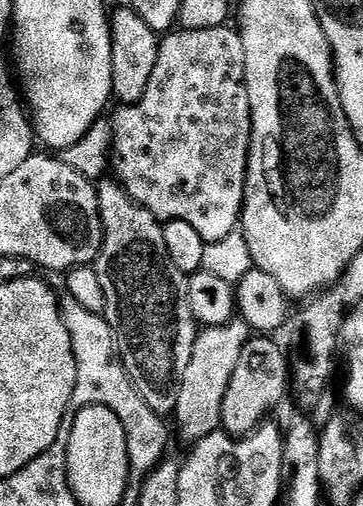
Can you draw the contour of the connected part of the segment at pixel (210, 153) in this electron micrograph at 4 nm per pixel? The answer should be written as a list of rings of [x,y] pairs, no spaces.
[[[226,25],[215,29],[195,29],[186,31],[174,29],[160,40],[159,57],[155,61],[155,73],[151,73],[151,81],[147,81],[147,93],[137,103],[118,106],[117,116],[112,116],[113,150],[111,152],[112,170],[117,170],[116,182],[124,187],[126,193],[135,202],[147,209],[155,218],[168,221],[187,221],[199,237],[203,237],[206,244],[223,241],[233,231],[238,230],[241,222],[241,209],[245,206],[245,178],[249,168],[249,146],[253,136],[253,118],[251,117],[251,101],[247,97],[245,84],[245,58],[243,57],[243,41],[240,30]]]

